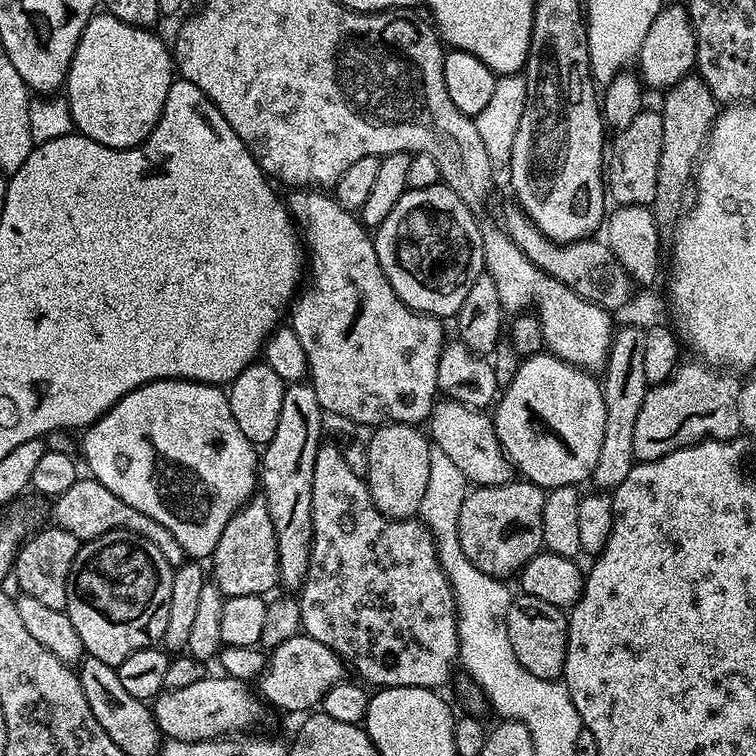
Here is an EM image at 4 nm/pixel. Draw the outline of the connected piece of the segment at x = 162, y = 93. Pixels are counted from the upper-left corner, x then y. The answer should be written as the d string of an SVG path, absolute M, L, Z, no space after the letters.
M106 10L97 11L90 22L86 22L86 30L82 30L74 58L68 67L66 81L68 109L79 135L107 148L135 148L143 144L154 130L154 126L160 121L174 79L173 53L169 45L167 48L154 33L155 31L139 28L137 24L127 24L117 16L111 16Z

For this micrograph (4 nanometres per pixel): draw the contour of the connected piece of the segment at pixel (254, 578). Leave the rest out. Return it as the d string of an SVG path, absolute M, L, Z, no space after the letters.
M249 502L222 530L218 546L210 557L211 579L226 598L229 596L264 596L278 584L278 550L270 510L262 502Z

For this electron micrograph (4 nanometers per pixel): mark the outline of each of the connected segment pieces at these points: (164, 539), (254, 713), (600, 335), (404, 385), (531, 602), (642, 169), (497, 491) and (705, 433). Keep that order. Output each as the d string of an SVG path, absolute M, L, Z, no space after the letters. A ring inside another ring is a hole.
M77 478L74 486L70 486L70 490L66 490L66 494L55 497L50 512L54 517L55 527L70 530L82 542L93 540L95 536L101 536L119 528L125 528L127 532L137 532L139 536L144 536L150 542L154 542L154 546L158 546L158 550L162 550L162 558L166 558L166 562L172 565L173 569L181 568L186 563L182 546L178 546L174 534L170 534L170 530L166 530L166 526L158 526L158 522L154 522L154 518L146 518L146 514L134 510L134 506L126 506L126 502L122 502L122 498L118 498L118 494L110 494L110 490L106 490L106 486L102 486L91 478L85 478L85 480Z
M205 675L203 680L194 682L191 686L182 690L165 690L151 701L152 716L168 740L219 740L259 722L261 697L253 689L252 693L245 681L220 676Z
M481 227L482 254L484 255L484 272L494 278L494 286L498 290L498 298L502 302L505 313L521 314L534 310L540 320L541 332L544 335L544 348L559 360L565 360L576 368L586 372L599 373L608 361L608 351L612 345L614 327L613 313L594 302L586 302L574 294L562 282L558 282L550 274L546 274L504 233L503 227Z
M348 214L339 215L324 216L320 220L321 226L328 231L328 241L324 248L333 252L333 256L320 256L319 242L312 240L308 244L307 241L307 283L290 308L290 326L294 334L298 334L298 342L306 354L308 376L314 394L317 395L317 402L325 413L345 416L356 424L423 425L429 419L432 405L438 396L438 358L446 343L444 328L440 325L443 323L435 316L415 312L404 305L402 298L394 294L378 262L373 237L359 227L347 232L344 228L351 226L353 217ZM320 272L333 272L336 280L328 280L320 288ZM348 275L356 276L356 280L348 280Z
M517 595L506 614L506 630L510 634L510 646L514 646L514 658L538 678L560 680L564 674L566 648L568 646L568 616L561 609L542 602L537 596Z
M640 111L625 128L615 133L616 141L610 144L610 163L606 168L606 192L609 197L616 199L617 205L621 204L646 204L652 205L658 190L658 158L662 158L662 118L659 111Z
M513 478L507 484L485 484L476 486L469 491L468 497L462 502L462 514L458 514L456 539L462 542L462 550L466 558L488 576L505 578L519 573L530 558L534 558L544 548L542 538L542 506L544 505L545 489L532 484L527 478Z
M703 362L696 364L681 363L676 371L668 377L664 384L649 387L646 398L642 402L642 410L638 410L638 419L634 422L634 454L637 461L657 460L679 448L689 448L702 440L735 440L742 429L738 422L737 389L727 380L727 375L713 370Z

